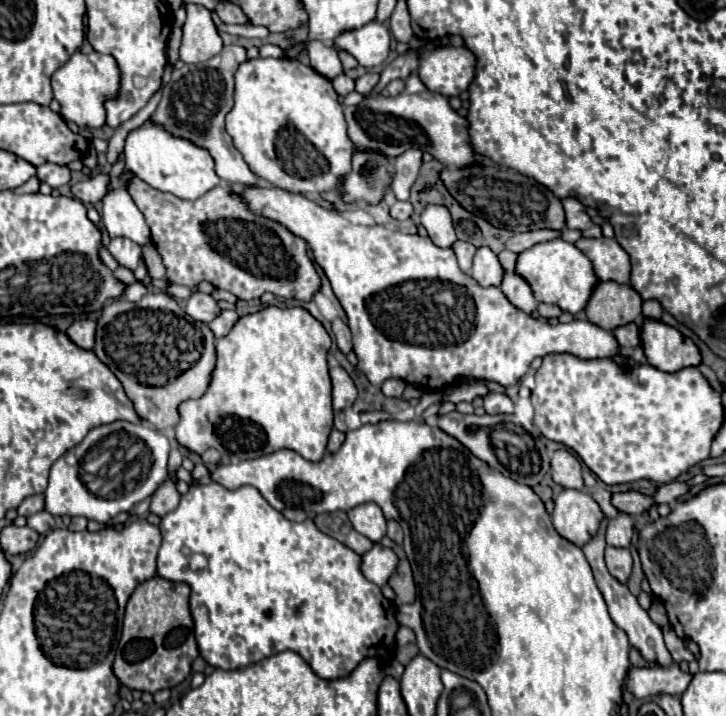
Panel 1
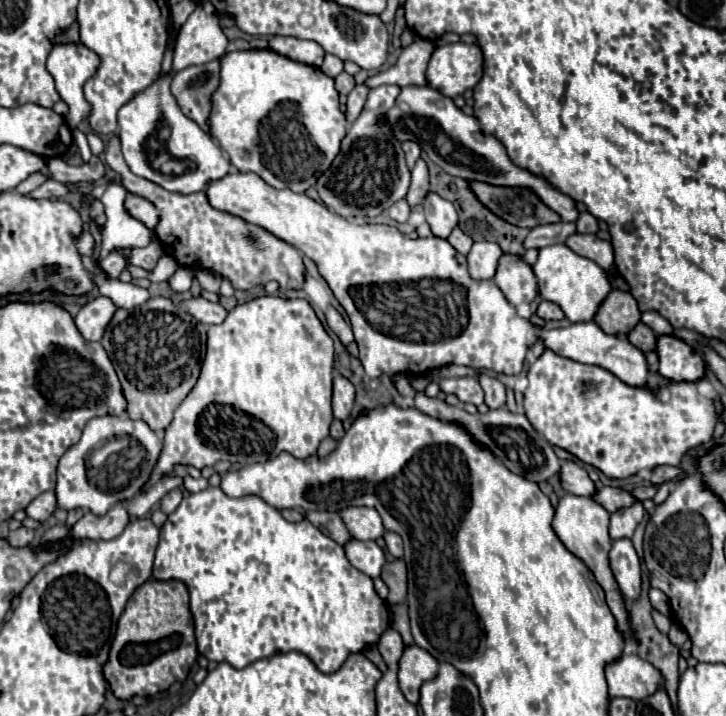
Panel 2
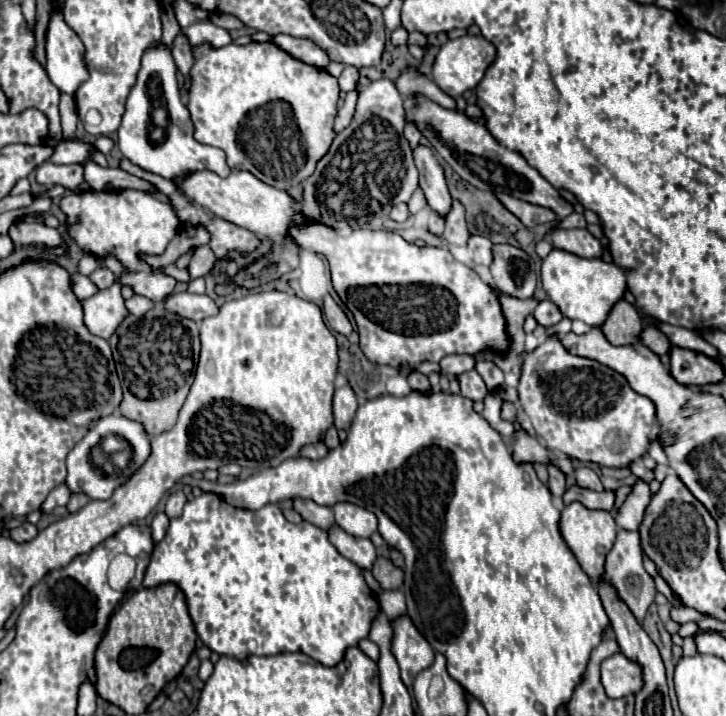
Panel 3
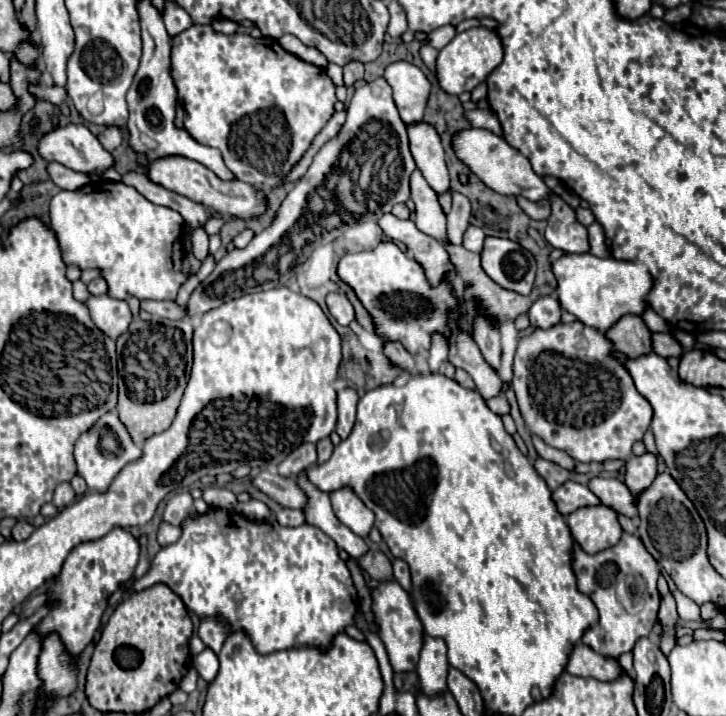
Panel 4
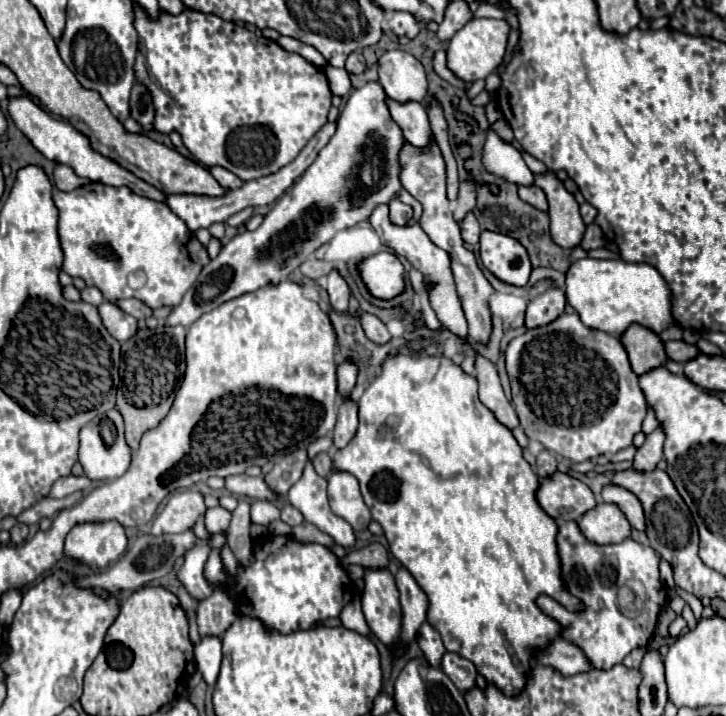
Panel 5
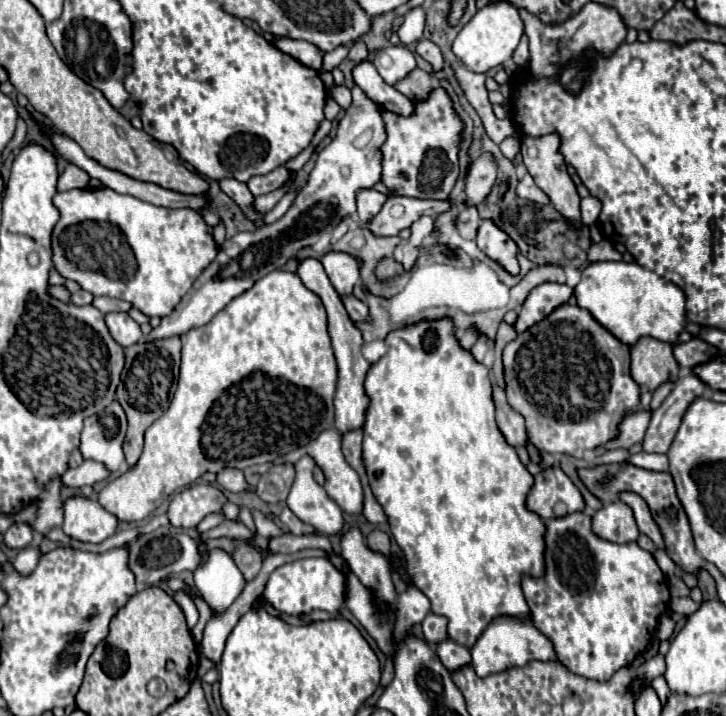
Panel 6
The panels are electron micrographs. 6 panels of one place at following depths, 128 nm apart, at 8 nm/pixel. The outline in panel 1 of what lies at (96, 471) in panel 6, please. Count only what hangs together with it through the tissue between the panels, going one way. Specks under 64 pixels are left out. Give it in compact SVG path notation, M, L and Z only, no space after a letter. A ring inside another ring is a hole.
M38 494L38 496L28 496L20 508L18 508L18 514L20 516L32 516L36 512L42 512L44 510L44 496Z

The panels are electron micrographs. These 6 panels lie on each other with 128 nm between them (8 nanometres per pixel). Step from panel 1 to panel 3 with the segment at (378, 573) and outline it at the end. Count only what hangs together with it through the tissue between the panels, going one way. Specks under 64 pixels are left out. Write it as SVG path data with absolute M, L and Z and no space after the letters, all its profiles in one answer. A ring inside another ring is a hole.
M336 524L332 526L332 532L328 532L328 538L344 558L352 560L360 568L372 568L372 564L376 560L376 550L370 540L352 536Z

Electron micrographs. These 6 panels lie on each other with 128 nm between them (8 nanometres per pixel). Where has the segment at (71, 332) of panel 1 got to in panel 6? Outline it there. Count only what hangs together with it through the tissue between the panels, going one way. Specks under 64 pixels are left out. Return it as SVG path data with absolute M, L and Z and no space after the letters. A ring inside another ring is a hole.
M110 312L110 314L106 314L106 324L108 324L108 330L112 332L112 338L122 348L138 344L142 340L140 326L126 312Z

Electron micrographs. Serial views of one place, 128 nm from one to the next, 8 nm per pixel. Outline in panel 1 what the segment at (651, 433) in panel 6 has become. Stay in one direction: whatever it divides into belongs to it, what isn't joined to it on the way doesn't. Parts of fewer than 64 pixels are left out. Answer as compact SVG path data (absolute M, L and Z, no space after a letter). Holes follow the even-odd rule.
M618 514L616 518L608 520L606 528L606 544L616 548L628 548L634 534L634 518L630 514Z

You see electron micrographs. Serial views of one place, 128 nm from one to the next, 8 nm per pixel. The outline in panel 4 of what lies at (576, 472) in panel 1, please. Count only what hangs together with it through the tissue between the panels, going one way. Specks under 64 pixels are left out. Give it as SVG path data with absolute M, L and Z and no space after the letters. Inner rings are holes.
M594 478L588 488L604 502L604 506L616 510L618 514L624 514L628 518L638 518L638 508L632 492L628 492L628 486L616 478Z

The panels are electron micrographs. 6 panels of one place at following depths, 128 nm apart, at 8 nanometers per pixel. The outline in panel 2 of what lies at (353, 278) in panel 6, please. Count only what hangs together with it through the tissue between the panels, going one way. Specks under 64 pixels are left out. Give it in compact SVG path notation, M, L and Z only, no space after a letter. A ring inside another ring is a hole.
M328 306L324 314L326 314L326 322L328 322L330 330L340 338L340 342L342 342L344 346L348 346L348 344L354 340L350 324L346 324L346 320L340 316L340 312L338 312L336 308L332 308L332 306Z

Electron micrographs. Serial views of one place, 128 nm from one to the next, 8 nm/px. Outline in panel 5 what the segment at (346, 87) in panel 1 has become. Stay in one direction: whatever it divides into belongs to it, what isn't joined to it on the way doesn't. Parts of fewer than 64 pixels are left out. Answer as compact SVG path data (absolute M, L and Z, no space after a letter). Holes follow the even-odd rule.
M352 52L346 60L346 70L352 74L360 74L360 72L364 72L364 68L366 68L366 62L364 62L362 52Z

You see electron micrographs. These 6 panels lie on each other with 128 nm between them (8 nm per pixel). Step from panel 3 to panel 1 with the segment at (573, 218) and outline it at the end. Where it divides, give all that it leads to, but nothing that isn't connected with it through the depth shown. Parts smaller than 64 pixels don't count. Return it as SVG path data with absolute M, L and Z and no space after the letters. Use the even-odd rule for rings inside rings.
M532 230L532 232L522 232L522 234L516 234L512 236L508 242L506 242L506 248L512 250L512 252L524 252L528 248L532 248L534 244L540 244L540 242L548 242L548 240L554 240L554 238L560 238L562 232L556 232L556 230Z

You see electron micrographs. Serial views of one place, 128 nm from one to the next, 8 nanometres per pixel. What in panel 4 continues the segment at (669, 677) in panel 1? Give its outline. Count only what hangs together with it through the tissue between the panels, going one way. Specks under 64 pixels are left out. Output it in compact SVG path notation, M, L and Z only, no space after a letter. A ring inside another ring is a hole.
M574 644L574 650L568 656L566 672L572 676L592 676L596 680L614 680L620 674L620 666L616 660L606 660L604 656L596 654L592 648Z

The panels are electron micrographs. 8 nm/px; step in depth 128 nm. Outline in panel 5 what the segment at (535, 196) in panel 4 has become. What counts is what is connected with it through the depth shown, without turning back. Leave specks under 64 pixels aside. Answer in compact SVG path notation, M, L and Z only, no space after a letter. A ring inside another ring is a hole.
M492 129L488 130L488 136L486 136L482 162L488 172L502 176L504 180L514 182L518 186L520 184L528 186L534 182L534 174L522 160L520 152L512 144L506 144L504 140L500 140L500 136Z

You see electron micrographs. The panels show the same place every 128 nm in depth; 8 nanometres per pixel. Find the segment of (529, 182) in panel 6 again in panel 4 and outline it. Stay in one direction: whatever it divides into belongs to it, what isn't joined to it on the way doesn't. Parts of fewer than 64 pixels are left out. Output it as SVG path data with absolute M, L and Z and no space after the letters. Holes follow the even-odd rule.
M518 196L516 200L518 200L520 208L534 220L546 220L550 216L550 202L548 200L532 202L532 200L524 200L524 196Z

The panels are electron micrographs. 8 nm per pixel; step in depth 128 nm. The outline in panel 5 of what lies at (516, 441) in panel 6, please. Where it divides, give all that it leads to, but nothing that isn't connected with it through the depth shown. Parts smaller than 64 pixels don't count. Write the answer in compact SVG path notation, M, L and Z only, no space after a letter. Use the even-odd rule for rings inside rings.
M476 354L476 378L480 384L480 402L496 416L500 424L504 424L508 430L514 430L520 424L516 410L512 408L500 386L500 378L494 364L480 354Z

